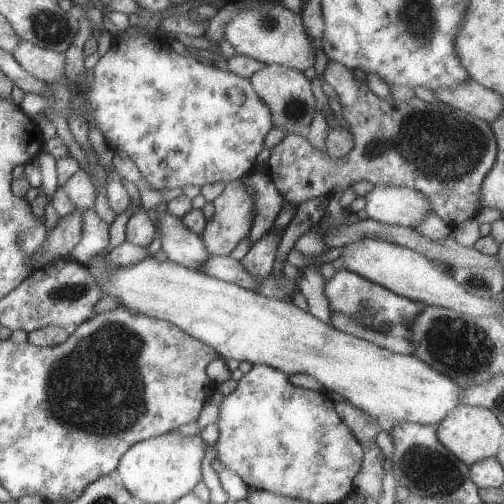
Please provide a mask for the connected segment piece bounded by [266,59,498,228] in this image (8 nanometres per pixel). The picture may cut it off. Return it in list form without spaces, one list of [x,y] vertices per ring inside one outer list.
[[[329,59],[321,75],[334,88],[343,110],[343,117],[354,136],[354,148],[342,158],[330,158],[328,153],[314,148],[306,137],[289,134],[271,148],[271,158],[266,162],[272,182],[285,202],[302,204],[312,198],[331,198],[336,190],[368,180],[375,185],[403,186],[422,192],[432,206],[432,211],[448,226],[455,228],[466,218],[475,218],[481,209],[480,188],[482,180],[495,165],[498,146],[496,136],[488,121],[466,114],[453,106],[439,102],[428,103],[421,99],[384,100],[370,90],[368,83],[356,80],[353,70]]]

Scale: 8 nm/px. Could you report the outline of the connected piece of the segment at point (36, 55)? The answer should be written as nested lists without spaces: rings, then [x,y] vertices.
[[[20,41],[14,52],[11,52],[18,64],[28,74],[46,83],[52,84],[60,78],[66,78],[66,56],[64,52],[54,52],[40,48],[28,41]]]

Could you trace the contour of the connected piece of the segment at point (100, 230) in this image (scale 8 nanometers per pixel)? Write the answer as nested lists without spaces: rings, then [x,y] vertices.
[[[85,209],[82,220],[82,238],[71,254],[80,264],[96,254],[105,253],[110,240],[110,225],[96,214],[95,209]]]

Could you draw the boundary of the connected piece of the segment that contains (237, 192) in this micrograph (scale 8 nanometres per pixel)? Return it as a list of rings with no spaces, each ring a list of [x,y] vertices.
[[[240,179],[226,183],[224,192],[213,200],[214,216],[207,219],[207,225],[201,234],[202,240],[208,248],[208,252],[214,256],[231,256],[232,250],[238,246],[241,240],[249,236],[256,210],[252,202],[252,194],[248,194],[246,186]]]

